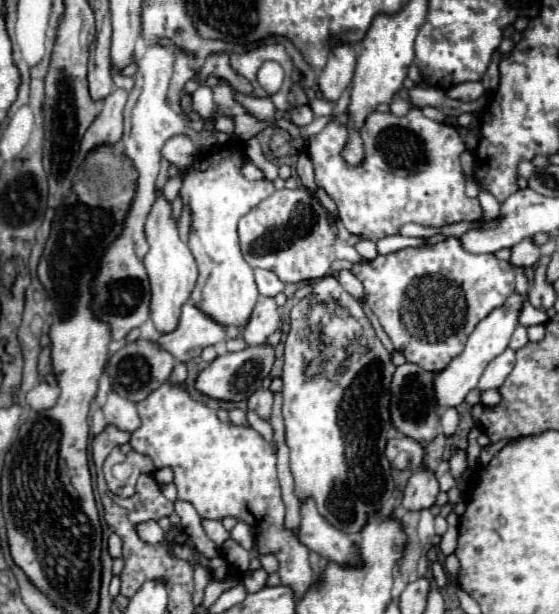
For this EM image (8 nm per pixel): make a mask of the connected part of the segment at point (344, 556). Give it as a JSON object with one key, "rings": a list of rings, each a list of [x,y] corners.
{"rings":[[[302,503],[300,507],[300,541],[310,549],[322,555],[322,559],[346,565],[346,567],[360,567],[362,557],[352,537],[336,531],[314,507],[314,503]]]}

